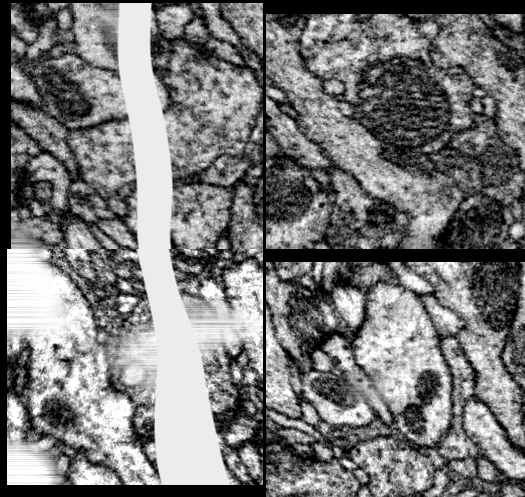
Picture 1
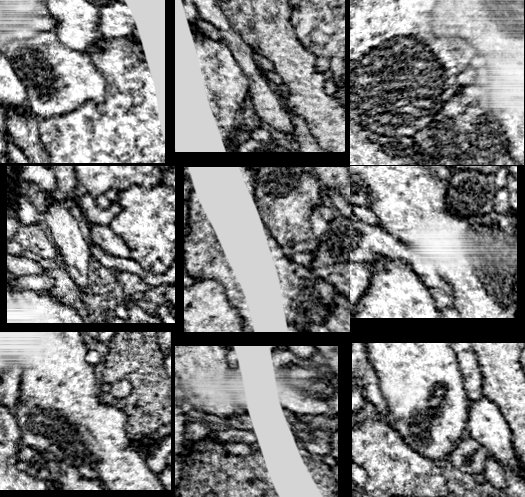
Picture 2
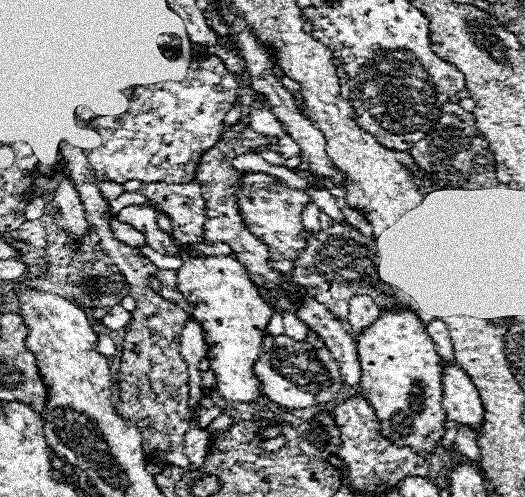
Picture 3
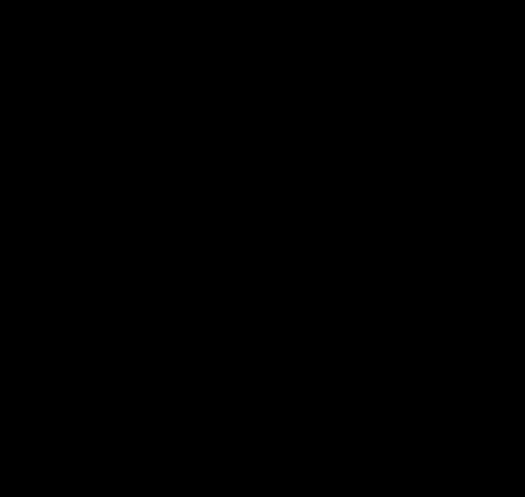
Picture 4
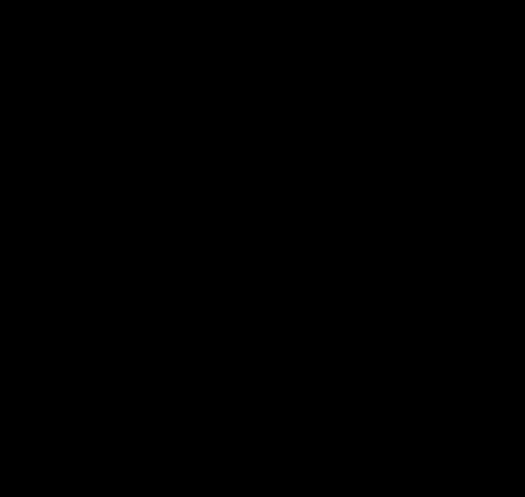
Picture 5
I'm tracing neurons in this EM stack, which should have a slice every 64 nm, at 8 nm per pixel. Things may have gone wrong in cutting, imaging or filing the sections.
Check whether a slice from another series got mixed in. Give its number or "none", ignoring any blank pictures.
none

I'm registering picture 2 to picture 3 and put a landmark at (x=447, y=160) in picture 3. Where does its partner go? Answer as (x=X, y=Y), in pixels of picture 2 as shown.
(x=454, y=142)

